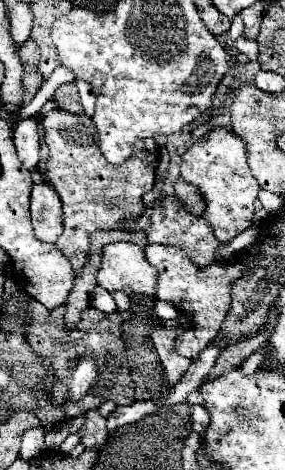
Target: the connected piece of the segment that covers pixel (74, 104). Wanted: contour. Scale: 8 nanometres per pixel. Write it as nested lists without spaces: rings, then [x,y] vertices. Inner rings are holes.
[[[64,84],[56,90],[56,94],[52,96],[52,100],[58,102],[58,106],[62,110],[70,110],[70,112],[84,112],[82,104],[80,104],[80,94],[76,84]]]

